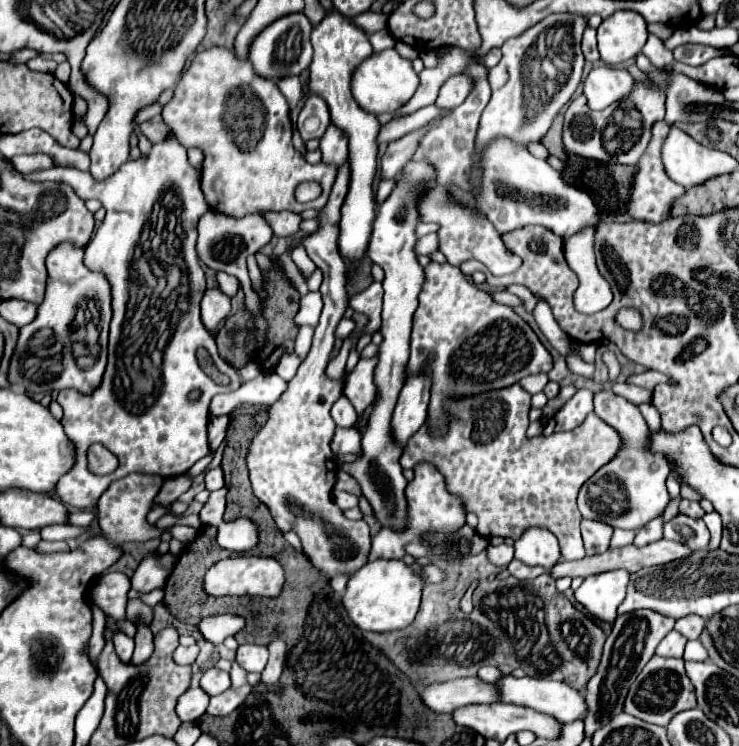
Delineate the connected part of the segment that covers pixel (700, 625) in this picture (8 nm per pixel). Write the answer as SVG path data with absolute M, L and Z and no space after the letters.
M691 614L691 616L679 618L679 620L675 622L675 630L677 630L679 634L683 634L687 640L699 640L701 632L705 630L705 620L703 620L701 616Z

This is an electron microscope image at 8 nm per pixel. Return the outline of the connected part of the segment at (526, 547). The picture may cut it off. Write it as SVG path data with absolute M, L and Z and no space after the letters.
M529 528L514 542L514 557L529 566L543 566L549 570L561 562L561 548L555 534L549 530Z

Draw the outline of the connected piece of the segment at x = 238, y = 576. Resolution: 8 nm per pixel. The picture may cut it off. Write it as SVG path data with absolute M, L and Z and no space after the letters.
M240 555L225 558L213 564L205 574L205 592L213 598L219 596L267 596L273 598L281 592L285 582L284 569L273 557Z

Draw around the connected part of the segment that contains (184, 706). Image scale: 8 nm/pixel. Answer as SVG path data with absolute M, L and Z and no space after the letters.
M189 688L177 702L177 716L187 722L197 722L209 706L209 696L201 688Z

